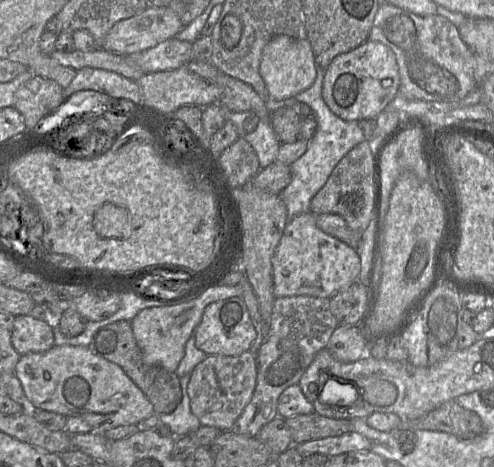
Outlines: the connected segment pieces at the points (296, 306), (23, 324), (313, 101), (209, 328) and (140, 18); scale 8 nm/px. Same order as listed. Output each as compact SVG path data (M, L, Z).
M308 295L275 298L267 338L257 352L257 382L250 402L231 431L257 437L260 429L278 416L278 399L291 385L299 383L315 355L326 348L337 319L330 310L330 298Z
M30 315L16 316L10 340L20 356L27 353L45 352L54 346L51 321L44 322Z
M317 65L317 76L314 83L306 90L298 93L295 98L305 103L314 111L317 130L308 140L305 153L290 165L291 182L279 194L287 209L287 223L295 216L310 211L311 199L325 185L338 162L357 144L365 140L358 121L346 121L335 115L322 97L325 69Z
M231 297L209 304L195 328L196 347L207 355L239 356L250 350L256 330L248 308L241 297Z
M149 6L143 12L117 22L99 43L99 48L130 55L175 37L183 28L178 15L168 7Z

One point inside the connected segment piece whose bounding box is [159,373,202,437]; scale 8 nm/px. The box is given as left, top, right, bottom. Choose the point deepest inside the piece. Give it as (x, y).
(182, 421)

